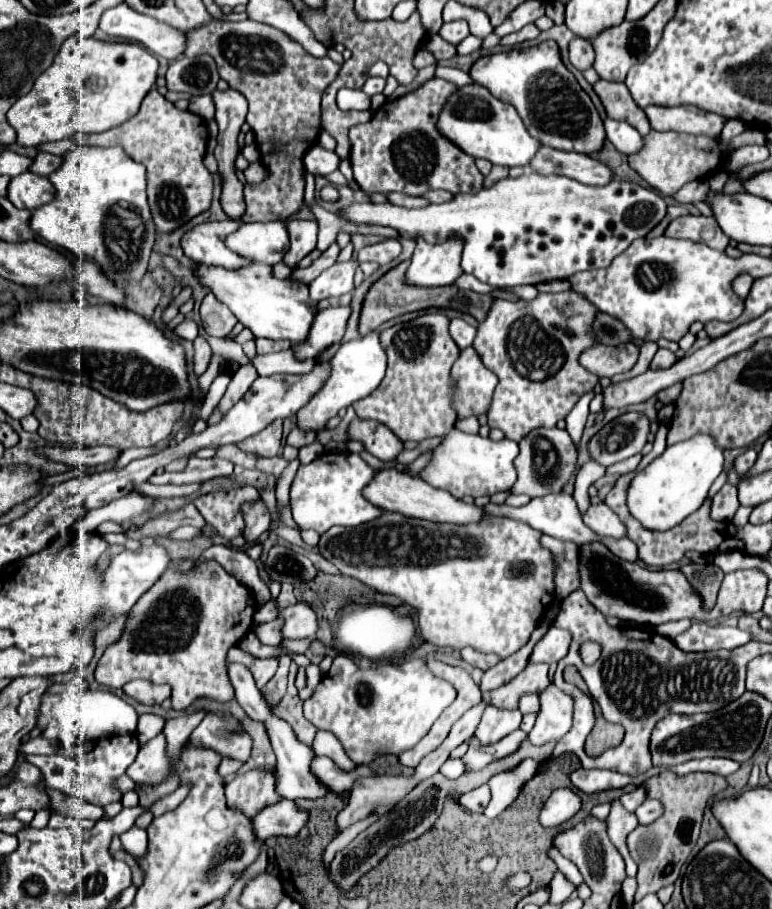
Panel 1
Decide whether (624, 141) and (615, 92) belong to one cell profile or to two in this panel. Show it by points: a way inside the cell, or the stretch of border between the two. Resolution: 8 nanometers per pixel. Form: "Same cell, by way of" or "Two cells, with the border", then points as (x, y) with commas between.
Two cells, with the border (608, 117), (612, 118), (613, 120), (628, 122), (629, 124), (631, 124), (631, 126), (634, 126), (637, 129), (637, 132), (640, 132), (642, 136)

